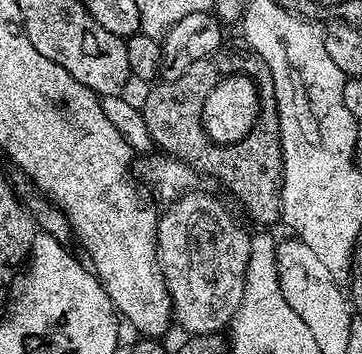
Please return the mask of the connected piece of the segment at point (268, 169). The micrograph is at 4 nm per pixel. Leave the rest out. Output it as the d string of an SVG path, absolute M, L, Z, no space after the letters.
M209 59L195 61L175 81L161 81L151 86L151 97L141 110L149 130L149 138L157 143L166 156L188 163L198 176L222 183L257 223L277 223L281 218L281 137L276 130L260 132L263 149L257 149L256 134L240 139L237 143L212 143L201 124L205 98L215 82L212 62Z

